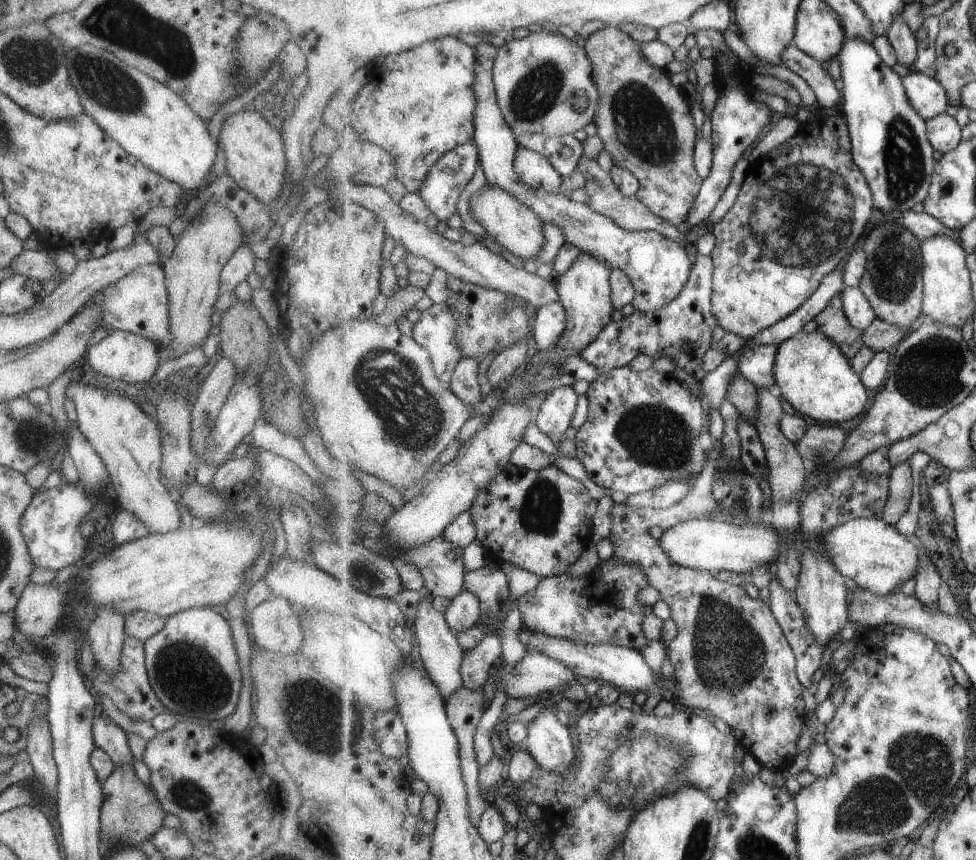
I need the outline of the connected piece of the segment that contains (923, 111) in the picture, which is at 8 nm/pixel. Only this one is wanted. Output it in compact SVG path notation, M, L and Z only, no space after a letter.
M912 69L902 82L911 106L925 120L945 113L947 106L951 105L945 88L937 78Z

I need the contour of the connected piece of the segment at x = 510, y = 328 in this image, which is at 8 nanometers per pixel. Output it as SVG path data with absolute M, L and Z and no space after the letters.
M450 275L448 279L450 296L445 304L449 306L456 322L457 333L454 335L457 347L463 357L483 359L489 352L499 355L508 347L525 343L529 334L529 316L519 304L509 306L509 294L502 291L469 283L465 279Z

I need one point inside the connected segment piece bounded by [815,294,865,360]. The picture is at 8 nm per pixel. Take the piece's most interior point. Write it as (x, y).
(833, 323)

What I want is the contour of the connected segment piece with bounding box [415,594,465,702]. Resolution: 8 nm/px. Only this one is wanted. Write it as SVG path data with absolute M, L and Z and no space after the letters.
M421 594L415 620L415 637L419 640L417 653L427 675L435 682L441 697L447 702L455 692L465 687L464 677L462 676L465 650L461 647L456 634L449 627L445 616L433 608L432 598L431 594Z

